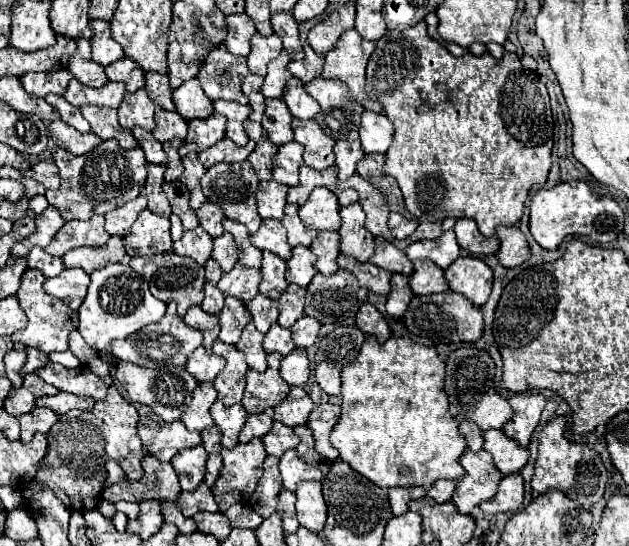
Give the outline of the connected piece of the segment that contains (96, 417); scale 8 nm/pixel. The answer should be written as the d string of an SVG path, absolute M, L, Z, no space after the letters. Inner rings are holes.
M78 330L70 334L70 350L82 364L88 364L106 382L108 396L104 400L98 400L92 412L70 410L68 414L58 418L58 422L48 432L48 454L44 458L44 468L38 470L34 480L40 484L48 484L68 508L86 510L98 506L102 482L106 478L104 464L114 458L120 462L128 480L138 480L142 476L140 460L144 452L136 432L138 412L134 404L122 398L120 392L114 388L110 364L102 360L94 350L90 350L90 346L86 346L86 340L80 336Z

